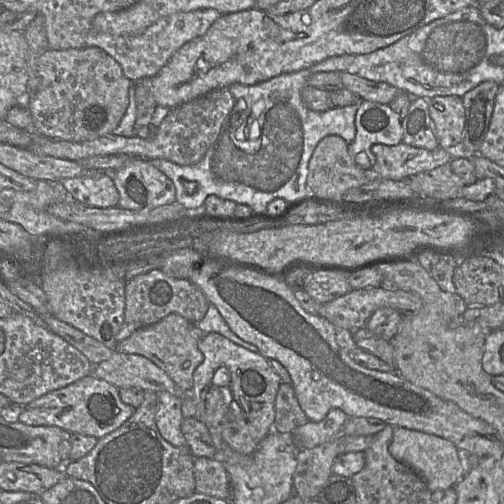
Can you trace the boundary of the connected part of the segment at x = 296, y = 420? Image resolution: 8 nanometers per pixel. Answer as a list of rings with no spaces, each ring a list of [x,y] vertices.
[[[281,383],[275,400],[275,420],[273,430],[291,435],[293,430],[308,421],[301,409],[292,385]]]

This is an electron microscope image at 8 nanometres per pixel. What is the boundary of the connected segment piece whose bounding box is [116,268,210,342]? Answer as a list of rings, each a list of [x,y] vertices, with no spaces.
[[[159,268],[137,275],[127,281],[125,298],[125,319],[116,336],[117,342],[129,337],[140,328],[159,322],[172,313],[179,314],[188,321],[197,324],[205,317],[210,305],[201,289],[189,279],[169,277]]]

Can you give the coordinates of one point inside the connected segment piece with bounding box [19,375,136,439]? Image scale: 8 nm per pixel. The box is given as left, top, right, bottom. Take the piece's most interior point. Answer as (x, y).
(90, 406)

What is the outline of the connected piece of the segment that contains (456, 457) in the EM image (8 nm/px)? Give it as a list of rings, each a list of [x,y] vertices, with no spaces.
[[[393,426],[388,451],[394,459],[416,472],[431,492],[453,487],[465,475],[465,466],[460,458],[459,449],[451,441],[436,435]]]

